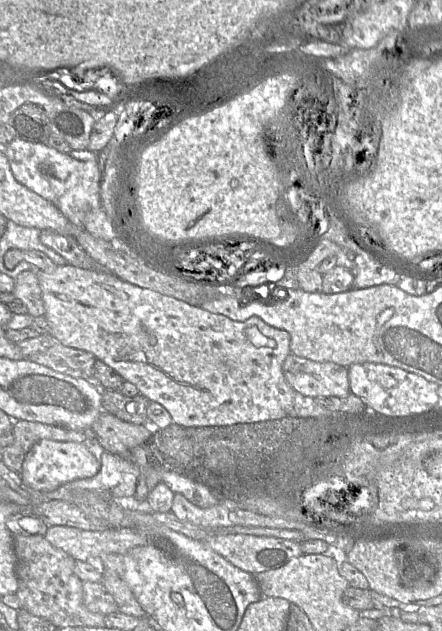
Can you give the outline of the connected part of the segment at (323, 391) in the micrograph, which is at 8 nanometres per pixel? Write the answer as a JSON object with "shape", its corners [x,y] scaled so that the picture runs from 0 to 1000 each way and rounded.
{"shape":[[[656,559],[640,593],[672,621],[706,631],[776,629],[792,623],[787,582],[756,574],[713,574]]]}

